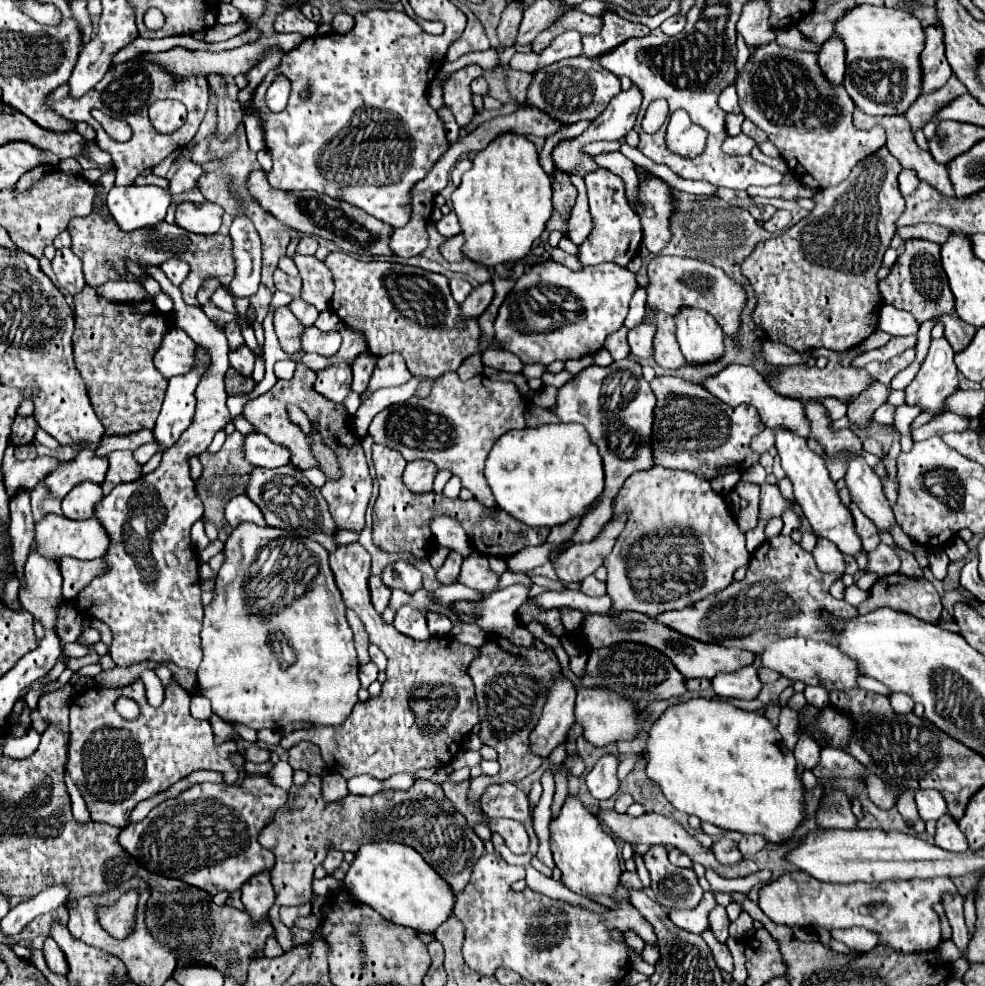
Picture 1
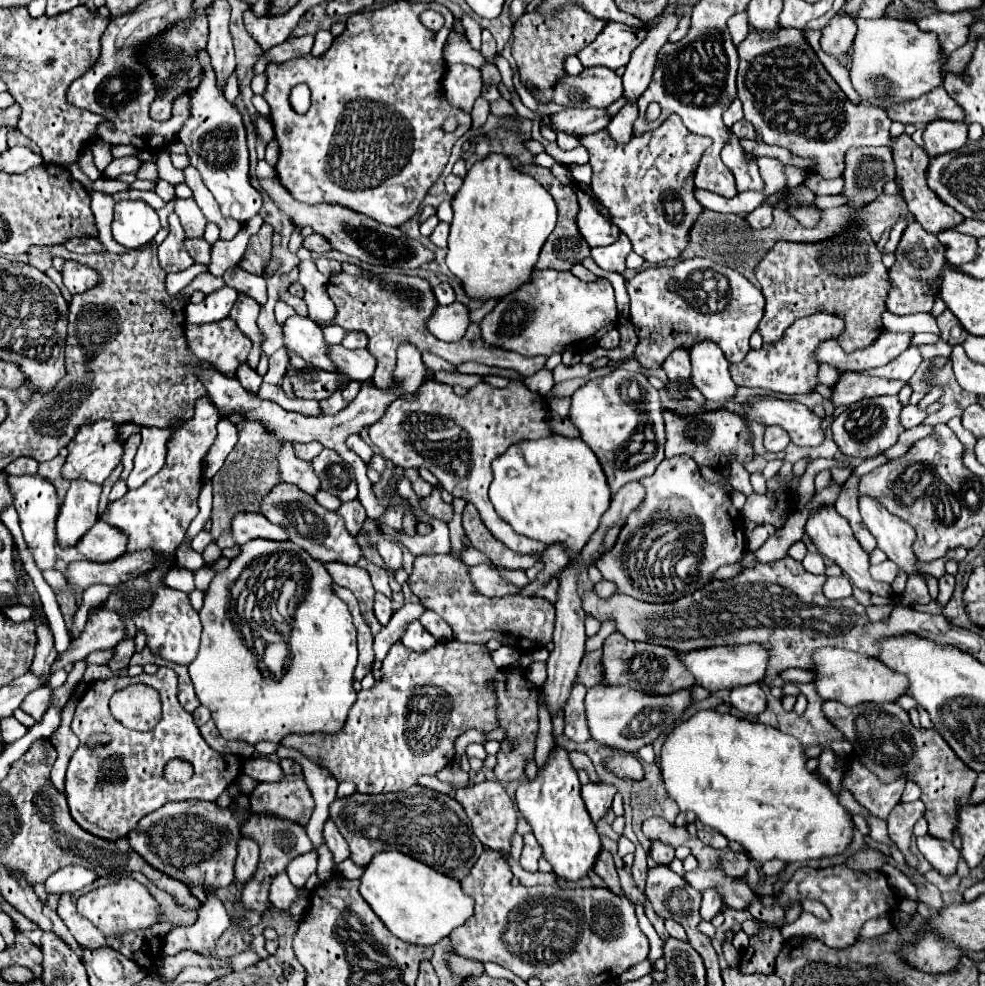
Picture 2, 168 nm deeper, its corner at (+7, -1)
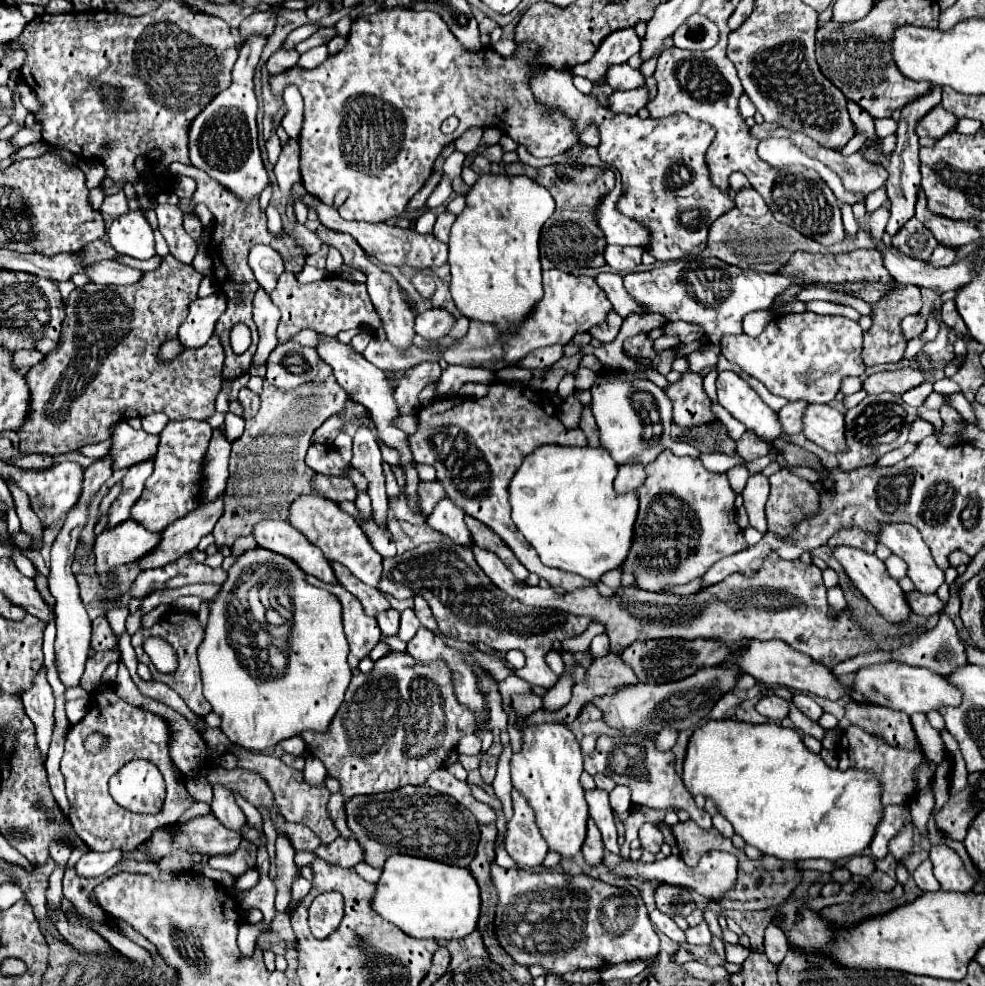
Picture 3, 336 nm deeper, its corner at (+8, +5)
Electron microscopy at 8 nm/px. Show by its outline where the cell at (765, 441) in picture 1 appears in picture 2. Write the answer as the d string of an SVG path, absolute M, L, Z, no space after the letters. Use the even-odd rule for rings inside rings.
M768 426L766 432L764 432L764 448L768 452L780 452L788 446L790 438L788 434L780 428L780 426Z

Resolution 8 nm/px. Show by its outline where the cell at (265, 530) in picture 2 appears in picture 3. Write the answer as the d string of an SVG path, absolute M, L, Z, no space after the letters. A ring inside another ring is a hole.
M265 520L255 526L253 536L261 548L293 560L305 574L311 574L327 584L339 584L331 562L291 524L283 524L281 520Z

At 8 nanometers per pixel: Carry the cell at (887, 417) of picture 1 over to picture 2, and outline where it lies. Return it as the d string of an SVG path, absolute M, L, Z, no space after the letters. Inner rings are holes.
M912 404L902 406L900 422L902 422L902 426L904 426L904 428L914 428L914 426L918 426L924 418L926 418L926 412L924 412L924 410L918 410L918 408L916 408L916 406L912 406Z

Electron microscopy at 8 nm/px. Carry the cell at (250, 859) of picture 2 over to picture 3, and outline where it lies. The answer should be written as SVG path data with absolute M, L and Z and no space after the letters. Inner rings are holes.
M213 784L211 810L213 810L215 818L219 822L223 822L231 830L237 830L239 832L239 828L247 824L247 818L241 812L241 808L235 804L233 794L225 786L221 786L221 784Z

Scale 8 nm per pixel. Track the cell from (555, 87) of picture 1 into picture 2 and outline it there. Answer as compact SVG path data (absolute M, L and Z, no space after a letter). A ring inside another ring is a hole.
M604 66L584 68L582 74L564 74L552 86L552 102L566 108L608 108L620 98L622 80Z

